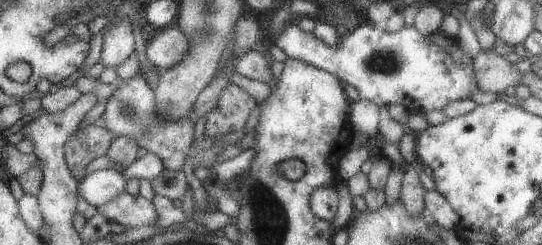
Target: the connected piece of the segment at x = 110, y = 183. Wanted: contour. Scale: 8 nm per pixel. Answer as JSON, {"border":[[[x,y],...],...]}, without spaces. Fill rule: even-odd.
{"border":[[[102,169],[85,175],[77,182],[77,197],[81,196],[92,206],[112,202],[112,198],[124,194],[126,178],[114,169]]]}

